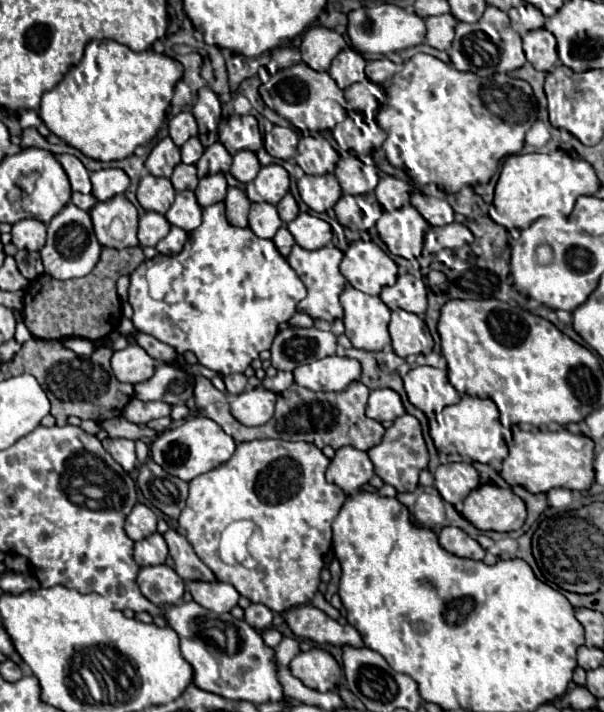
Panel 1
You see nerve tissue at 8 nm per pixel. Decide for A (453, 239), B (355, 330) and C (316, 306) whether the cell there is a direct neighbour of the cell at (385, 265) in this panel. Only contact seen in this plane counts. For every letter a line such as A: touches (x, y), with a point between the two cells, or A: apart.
A: apart
B: touches (360, 290)
C: touches (344, 276)

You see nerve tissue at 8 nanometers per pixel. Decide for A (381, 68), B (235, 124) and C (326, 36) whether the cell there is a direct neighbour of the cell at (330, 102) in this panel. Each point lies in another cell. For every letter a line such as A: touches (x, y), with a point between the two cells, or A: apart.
A: apart
B: apart
C: touches (312, 67)

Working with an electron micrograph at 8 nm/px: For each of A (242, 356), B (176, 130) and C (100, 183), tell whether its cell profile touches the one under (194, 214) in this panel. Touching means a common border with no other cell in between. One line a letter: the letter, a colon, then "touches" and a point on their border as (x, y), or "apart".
A: touches (200, 224)
B: apart
C: apart

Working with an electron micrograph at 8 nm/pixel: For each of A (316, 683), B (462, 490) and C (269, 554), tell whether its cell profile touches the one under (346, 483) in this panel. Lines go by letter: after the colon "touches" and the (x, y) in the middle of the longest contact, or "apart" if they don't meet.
A: apart
B: apart
C: touches (332, 482)

